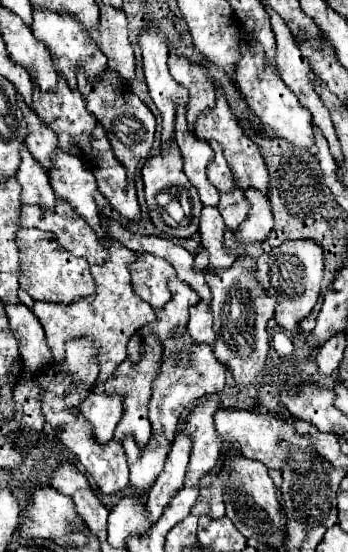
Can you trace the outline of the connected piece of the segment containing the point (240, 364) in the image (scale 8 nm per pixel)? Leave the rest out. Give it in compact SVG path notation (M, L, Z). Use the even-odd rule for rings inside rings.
M239 257L231 267L219 271L205 271L205 281L213 293L211 311L213 311L213 327L217 333L215 355L219 355L221 363L229 367L239 387L247 387L259 381L259 375L265 369L265 359L269 351L269 335L267 321L275 313L277 299L269 297L261 283L255 279L255 259Z

